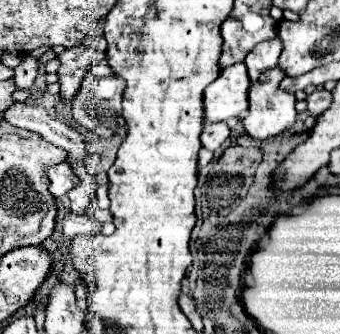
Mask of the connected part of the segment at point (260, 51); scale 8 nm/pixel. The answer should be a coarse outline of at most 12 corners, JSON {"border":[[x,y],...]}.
{"border":[[279,37],[263,41],[245,57],[251,81],[275,67]]}

